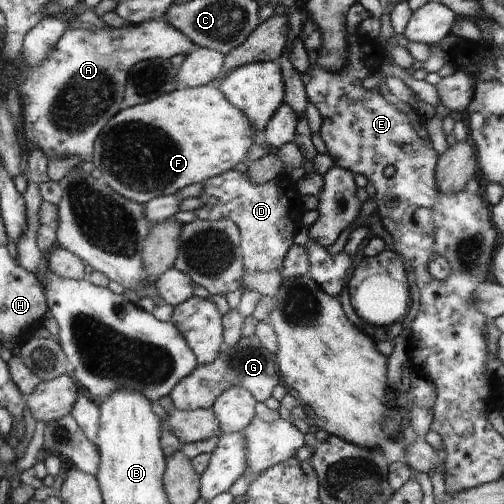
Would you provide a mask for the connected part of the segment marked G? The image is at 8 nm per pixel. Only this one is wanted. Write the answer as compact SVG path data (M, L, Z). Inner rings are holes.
M256 335L242 336L228 357L225 358L225 354L221 350L214 362L209 365L198 365L196 370L185 376L171 390L169 395L175 408L181 411L210 409L220 394L231 386L245 388L257 402L264 402L266 398L272 396L274 386L282 383L277 355L258 344L259 340Z

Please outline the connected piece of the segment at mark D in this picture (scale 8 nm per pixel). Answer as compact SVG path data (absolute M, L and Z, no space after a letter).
M227 170L203 182L203 193L199 196L202 206L192 212L205 221L232 219L239 228L243 268L248 272L267 273L278 271L286 253L294 242L298 229L293 226L290 208L282 204L275 179L255 185L247 174Z

